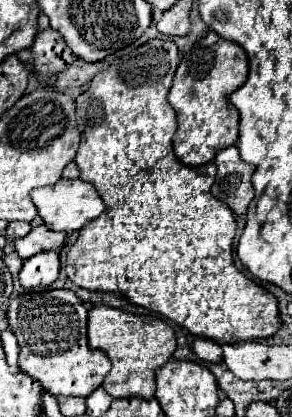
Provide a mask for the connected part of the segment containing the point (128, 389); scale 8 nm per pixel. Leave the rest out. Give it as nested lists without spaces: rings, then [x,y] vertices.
[[[94,305],[88,311],[88,345],[90,349],[104,351],[112,361],[112,369],[102,383],[108,395],[114,399],[150,399],[156,391],[154,373],[172,357],[176,349],[176,337],[170,325],[154,315],[132,315],[108,305]]]

